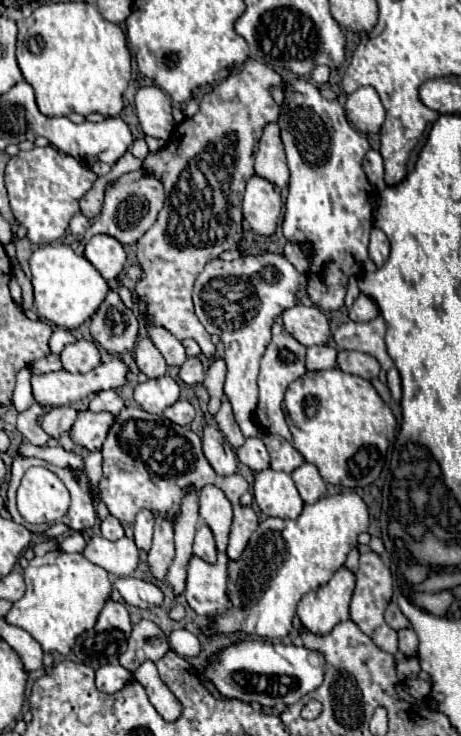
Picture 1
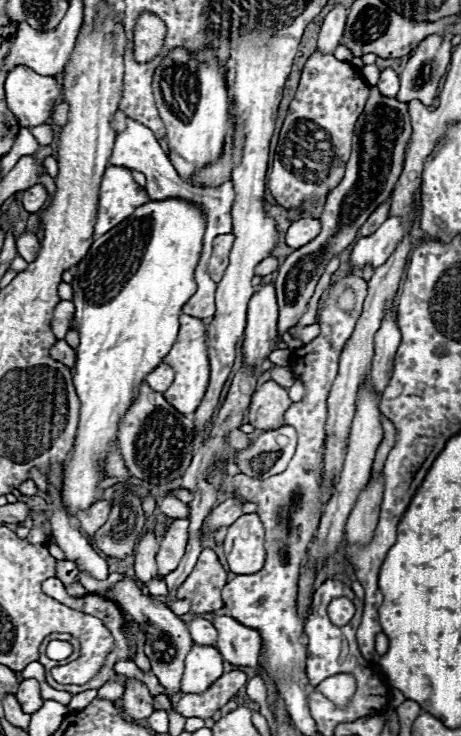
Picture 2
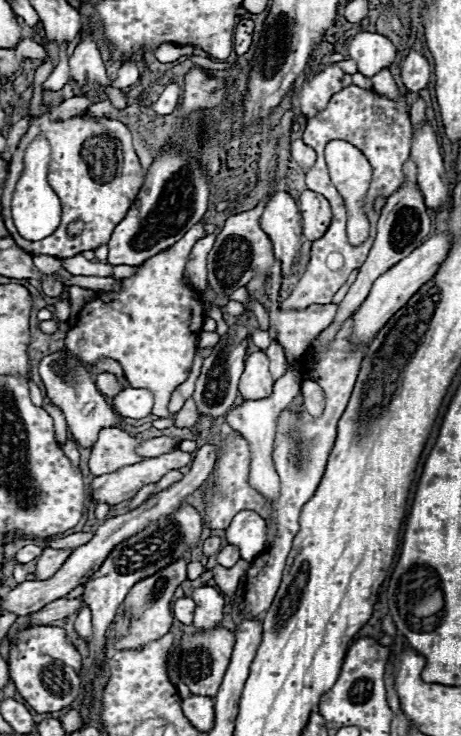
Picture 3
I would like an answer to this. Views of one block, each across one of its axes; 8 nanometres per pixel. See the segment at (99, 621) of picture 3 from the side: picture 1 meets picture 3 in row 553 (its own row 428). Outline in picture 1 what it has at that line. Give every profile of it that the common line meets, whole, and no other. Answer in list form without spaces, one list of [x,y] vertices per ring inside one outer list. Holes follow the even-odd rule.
[[[130,406],[130,408],[126,408],[124,412],[120,412],[116,416],[116,424],[110,428],[108,438],[106,438],[104,446],[102,446],[102,456],[104,456],[104,462],[102,462],[104,476],[100,480],[100,498],[106,502],[110,514],[114,514],[120,522],[134,522],[134,518],[136,518],[136,514],[140,510],[158,512],[164,518],[178,518],[182,500],[184,500],[190,486],[196,488],[196,492],[200,492],[208,484],[218,486],[226,494],[226,498],[230,500],[233,509],[233,521],[226,554],[230,560],[240,558],[240,552],[244,552],[247,546],[248,536],[256,530],[256,524],[258,524],[258,516],[254,514],[254,510],[250,506],[240,504],[240,496],[248,490],[248,482],[240,474],[218,476],[212,470],[210,462],[206,460],[206,456],[202,452],[200,436],[192,428],[178,426],[178,424],[170,422],[166,416],[162,416],[162,414],[150,414],[146,410],[140,410],[138,406]]]

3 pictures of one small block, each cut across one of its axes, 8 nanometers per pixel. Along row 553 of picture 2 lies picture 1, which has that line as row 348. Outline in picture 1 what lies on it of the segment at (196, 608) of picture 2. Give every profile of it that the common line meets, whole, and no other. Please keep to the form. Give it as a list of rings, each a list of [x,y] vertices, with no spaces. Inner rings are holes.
[[[246,60],[244,68],[232,72],[226,80],[222,80],[212,92],[204,94],[200,110],[186,120],[186,132],[176,130],[170,142],[158,150],[150,152],[142,160],[142,168],[156,176],[166,190],[166,206],[158,214],[156,224],[138,240],[138,264],[144,270],[142,278],[136,282],[134,298],[142,300],[148,310],[148,318],[152,326],[164,326],[178,340],[192,338],[200,344],[202,354],[212,358],[214,344],[210,342],[210,334],[204,330],[200,320],[194,314],[192,302],[192,286],[202,268],[218,258],[226,250],[236,250],[242,238],[242,212],[240,202],[246,188],[246,182],[254,176],[254,150],[260,142],[264,128],[278,120],[280,106],[272,100],[268,88],[280,86],[282,78],[270,70],[266,64],[258,60]],[[186,172],[186,186],[176,186],[180,176]]]

